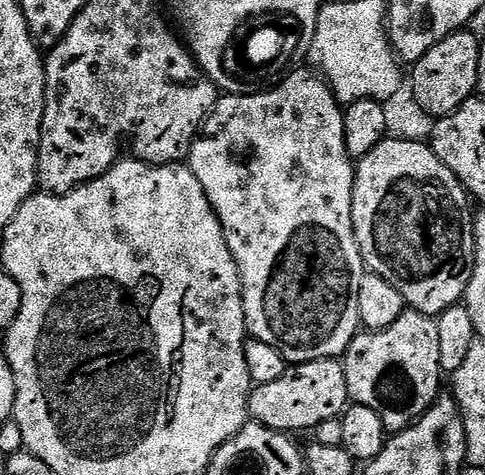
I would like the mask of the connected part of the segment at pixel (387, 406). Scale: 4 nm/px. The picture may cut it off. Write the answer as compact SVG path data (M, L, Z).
M405 309L394 324L385 330L360 332L353 338L348 351L342 355L344 371L348 377L348 396L357 406L369 406L382 416L385 431L399 432L414 425L441 397L439 362L439 328L435 317L420 314L417 310Z

